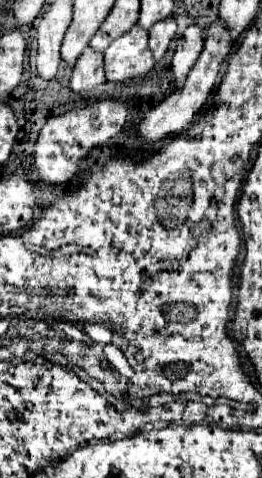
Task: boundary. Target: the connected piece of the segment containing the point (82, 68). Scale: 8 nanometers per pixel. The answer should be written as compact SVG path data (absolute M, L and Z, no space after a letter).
M86 47L80 55L78 63L74 65L74 73L70 77L70 89L78 95L96 89L98 85L106 83L104 79L104 65L102 65L102 53Z

